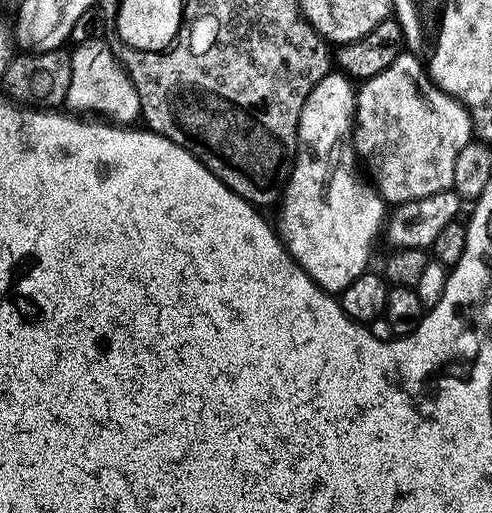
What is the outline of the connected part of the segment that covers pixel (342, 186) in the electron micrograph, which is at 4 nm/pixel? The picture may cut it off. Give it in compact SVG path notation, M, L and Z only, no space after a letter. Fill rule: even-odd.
M343 74L326 76L301 114L299 147L303 151L295 157L291 179L281 196L283 213L277 231L291 257L328 294L343 293L370 269L375 243L381 240L389 220L387 201L359 177L361 164L353 139L356 127L356 85ZM307 148L315 148L315 156Z

